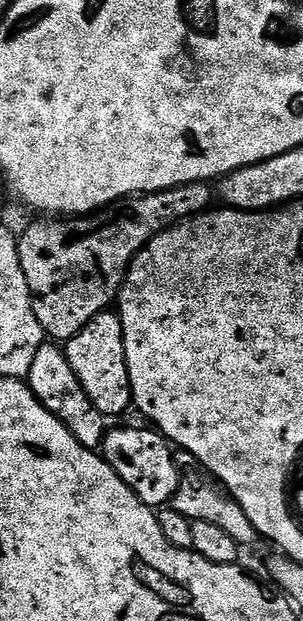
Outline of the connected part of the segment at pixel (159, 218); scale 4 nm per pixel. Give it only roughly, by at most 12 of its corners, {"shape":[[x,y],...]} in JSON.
{"shape":[[201,182],[91,216],[36,218],[18,243],[45,337],[119,297],[132,259],[213,207]]}

